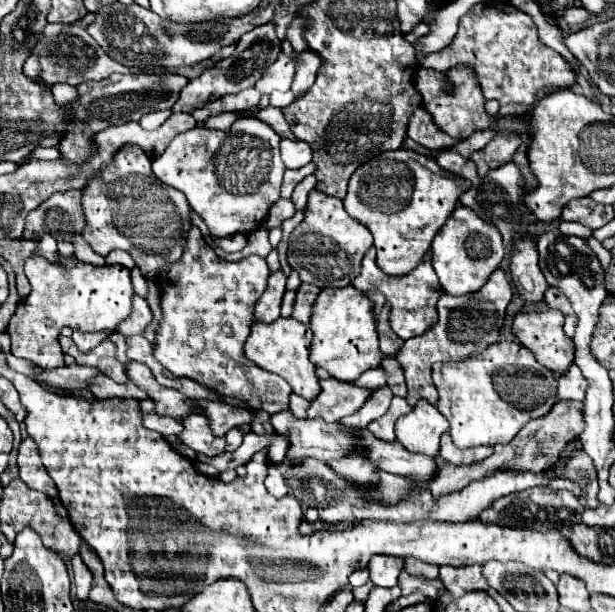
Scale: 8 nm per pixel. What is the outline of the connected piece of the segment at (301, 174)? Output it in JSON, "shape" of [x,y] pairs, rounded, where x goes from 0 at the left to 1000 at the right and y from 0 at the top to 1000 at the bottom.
{"shape":[[[501,266],[488,276],[465,276],[462,283],[462,296],[459,296],[459,322],[472,322],[478,306],[498,289],[498,286],[507,286],[514,279],[514,266]]]}

